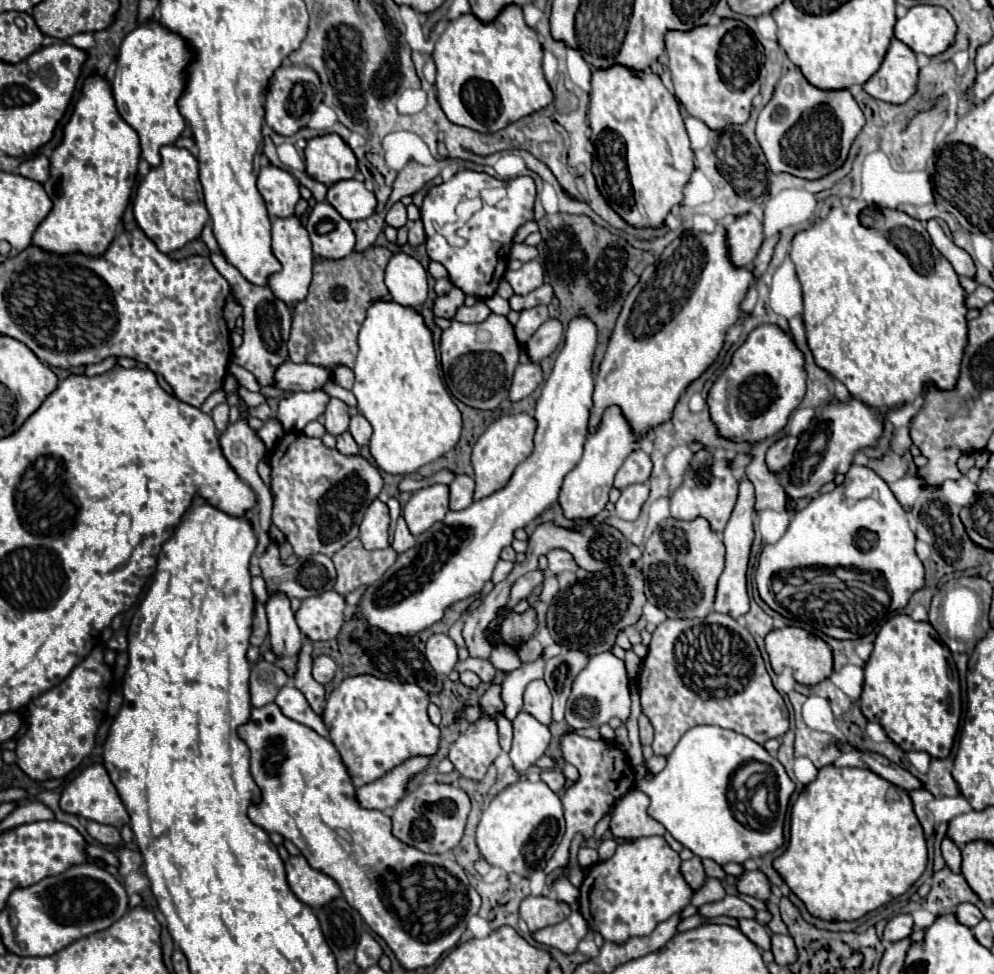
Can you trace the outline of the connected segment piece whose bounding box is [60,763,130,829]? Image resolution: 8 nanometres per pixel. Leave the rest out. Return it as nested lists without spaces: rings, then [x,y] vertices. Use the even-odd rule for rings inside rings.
[[[94,763],[94,765],[86,767],[76,779],[72,779],[66,785],[66,789],[62,791],[62,797],[60,797],[60,807],[66,813],[80,815],[84,819],[98,821],[98,823],[104,823],[104,825],[112,825],[112,827],[118,827],[118,829],[122,829],[124,825],[130,823],[128,811],[126,811],[120,795],[116,791],[116,787],[112,785],[106,769],[100,763]]]

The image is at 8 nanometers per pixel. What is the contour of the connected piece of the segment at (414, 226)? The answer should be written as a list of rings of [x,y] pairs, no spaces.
[[[416,221],[416,223],[410,223],[410,229],[408,229],[408,243],[412,247],[420,245],[426,241],[426,235],[424,235],[424,227],[422,227],[422,221]]]

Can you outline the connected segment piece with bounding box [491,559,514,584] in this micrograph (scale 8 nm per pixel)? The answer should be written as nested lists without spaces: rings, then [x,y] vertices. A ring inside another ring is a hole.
[[[500,559],[500,563],[498,563],[494,569],[491,581],[497,584],[504,580],[508,575],[508,571],[512,571],[512,567],[514,567],[514,563]]]

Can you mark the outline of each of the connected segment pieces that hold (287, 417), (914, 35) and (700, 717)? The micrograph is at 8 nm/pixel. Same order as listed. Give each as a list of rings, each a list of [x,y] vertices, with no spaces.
[[[324,391],[310,393],[292,393],[290,397],[280,401],[276,421],[284,427],[284,431],[302,431],[306,423],[318,419],[328,405],[330,395]]]
[[[916,5],[896,21],[894,37],[906,43],[914,53],[928,57],[944,53],[956,41],[956,23],[942,7]]]
[[[716,611],[704,619],[666,619],[660,623],[652,633],[648,655],[642,661],[638,689],[642,711],[654,727],[654,755],[670,755],[680,737],[696,725],[718,725],[732,729],[760,745],[772,737],[782,737],[788,731],[786,703],[770,681],[754,637],[746,627],[738,625],[736,619]]]

